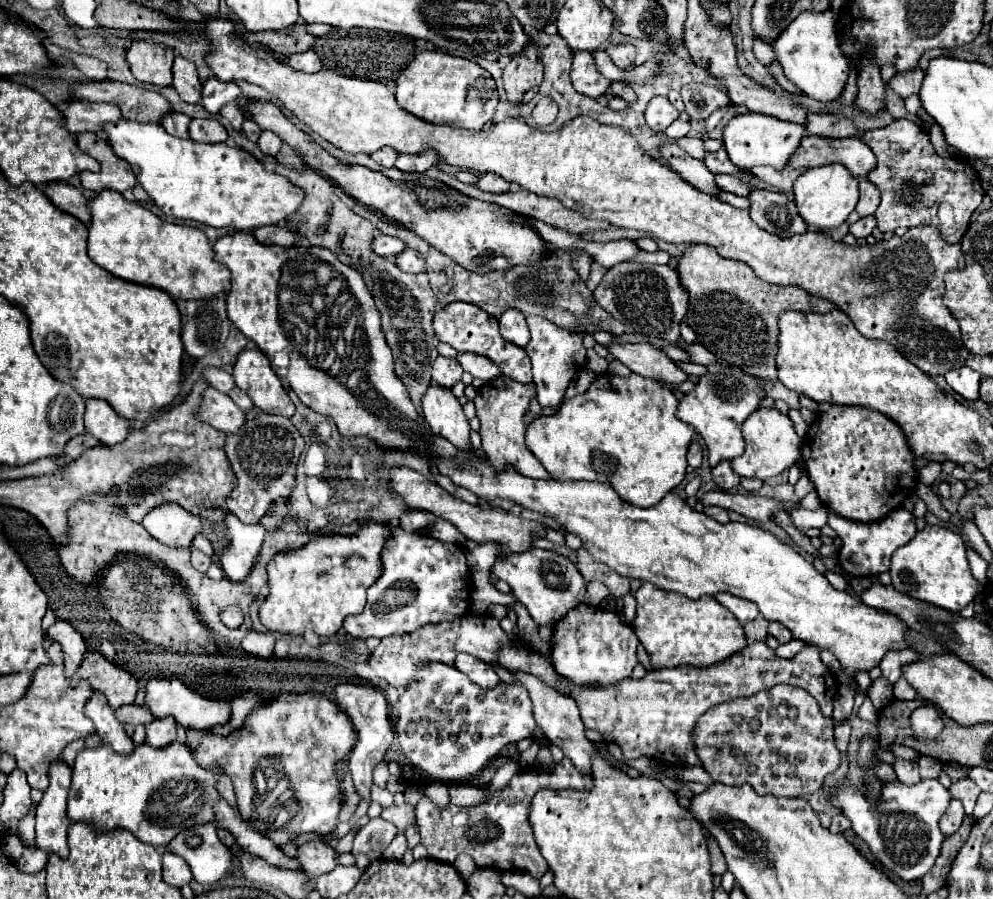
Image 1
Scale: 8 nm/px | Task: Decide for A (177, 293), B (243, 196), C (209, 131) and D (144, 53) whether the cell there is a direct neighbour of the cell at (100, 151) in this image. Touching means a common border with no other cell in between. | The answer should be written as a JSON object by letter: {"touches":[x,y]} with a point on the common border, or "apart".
{"A":{"touches":[108,189]},"B":{"touches":[120,157]},"C":"apart","D":"apart"}

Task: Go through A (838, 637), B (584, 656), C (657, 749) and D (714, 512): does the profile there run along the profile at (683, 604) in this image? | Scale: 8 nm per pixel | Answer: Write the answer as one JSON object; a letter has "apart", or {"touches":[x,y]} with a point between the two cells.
{"A":{"touches":[677,592]},"B":{"touches":[636,635]},"C":{"touches":[700,667]},"D":"apart"}

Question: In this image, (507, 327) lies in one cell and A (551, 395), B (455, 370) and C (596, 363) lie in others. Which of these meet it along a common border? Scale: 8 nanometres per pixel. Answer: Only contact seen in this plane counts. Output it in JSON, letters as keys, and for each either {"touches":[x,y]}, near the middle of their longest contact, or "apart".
{"A":{"touches":[528,330]},"B":"apart","C":"apart"}

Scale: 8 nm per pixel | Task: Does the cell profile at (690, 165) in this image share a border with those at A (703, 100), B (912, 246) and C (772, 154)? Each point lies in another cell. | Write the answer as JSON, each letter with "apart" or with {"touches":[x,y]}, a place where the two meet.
{"A":"apart","B":{"touches":[690,183]},"C":"apart"}

